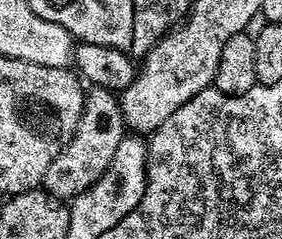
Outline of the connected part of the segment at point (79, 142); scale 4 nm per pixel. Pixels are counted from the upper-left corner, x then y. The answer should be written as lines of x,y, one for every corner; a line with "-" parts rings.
92,87
84,100
84,112
78,121
74,137
65,143
58,157
50,161
50,169
46,169
43,190
57,201
71,201
90,189
90,185
94,185
94,181
98,181
98,177
106,173
110,161
114,161
118,145
122,145
125,134
126,126
117,92

